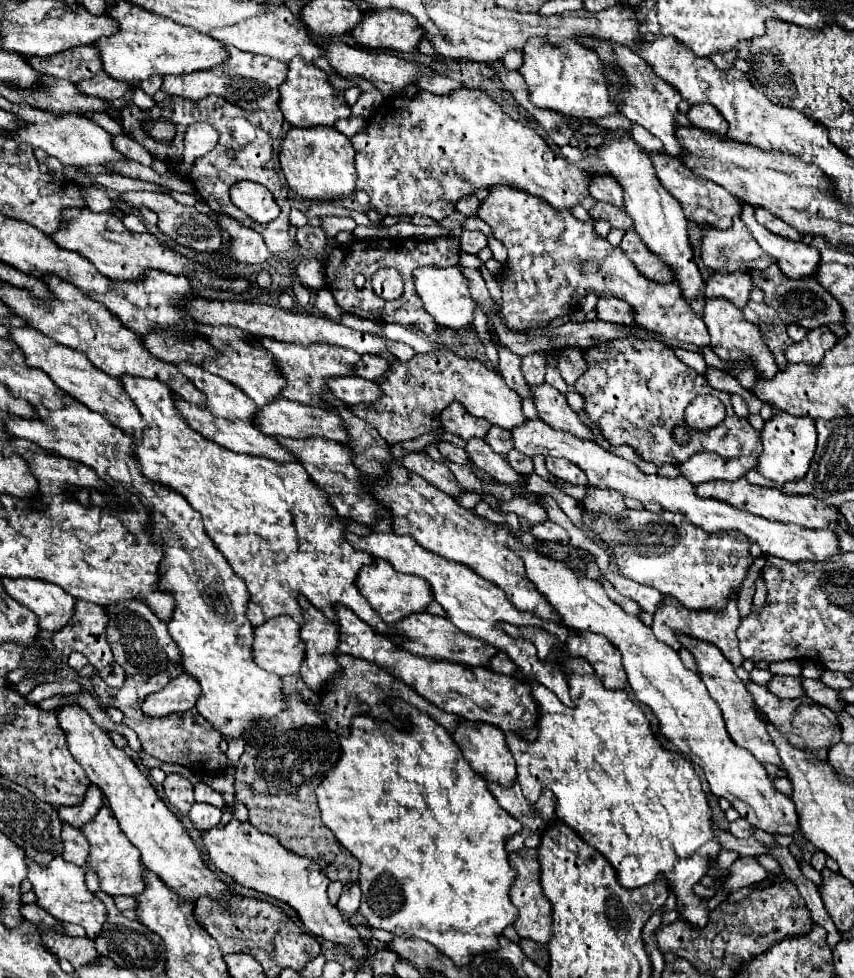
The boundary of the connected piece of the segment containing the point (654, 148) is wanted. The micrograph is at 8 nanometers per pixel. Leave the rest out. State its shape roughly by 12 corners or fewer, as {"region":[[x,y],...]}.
{"region":[[641,126],[631,128],[633,138],[647,152],[661,152],[661,140]]}

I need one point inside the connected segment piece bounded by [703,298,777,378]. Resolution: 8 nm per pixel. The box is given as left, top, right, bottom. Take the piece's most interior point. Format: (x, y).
(733, 339)

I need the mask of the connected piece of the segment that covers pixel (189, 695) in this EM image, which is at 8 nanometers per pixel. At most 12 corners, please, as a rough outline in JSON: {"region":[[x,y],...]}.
{"region":[[191,676],[173,678],[143,702],[145,716],[185,712],[197,702]]}

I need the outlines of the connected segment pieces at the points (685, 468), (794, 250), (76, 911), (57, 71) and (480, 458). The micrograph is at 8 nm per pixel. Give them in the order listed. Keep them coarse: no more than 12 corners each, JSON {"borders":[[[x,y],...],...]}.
{"borders":[[[701,452],[679,464],[693,484],[737,480],[753,456],[721,458]],[[741,200],[741,220],[789,278],[813,276],[819,250],[763,228]],[[55,856],[25,858],[37,906],[95,938],[105,904],[87,890],[85,868]],[[97,46],[27,60],[55,78],[89,80],[103,70]],[[483,438],[465,446],[475,466],[515,496],[541,504],[539,494],[525,490],[525,476],[515,472],[509,460],[491,450]]]}

